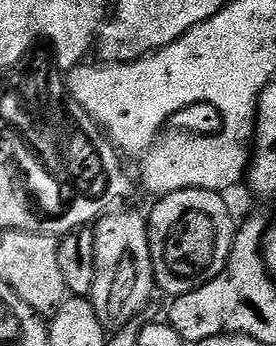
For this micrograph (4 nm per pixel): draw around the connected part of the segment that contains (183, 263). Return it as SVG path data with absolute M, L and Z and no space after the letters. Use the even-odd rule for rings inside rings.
M183 190L163 195L147 215L148 243L159 293L172 298L202 288L223 272L236 238L237 223L224 203L225 195L214 190Z

